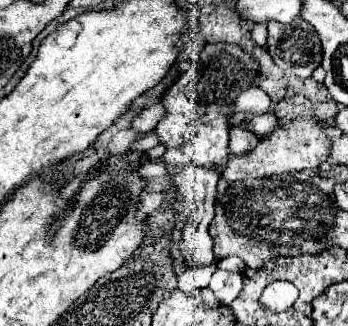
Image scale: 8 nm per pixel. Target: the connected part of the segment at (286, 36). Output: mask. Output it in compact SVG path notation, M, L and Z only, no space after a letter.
M297 18L293 24L269 22L269 54L289 76L309 78L321 66L321 40L309 22Z

